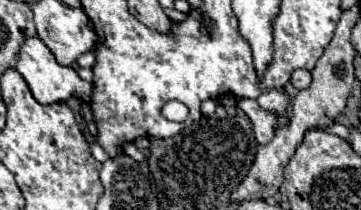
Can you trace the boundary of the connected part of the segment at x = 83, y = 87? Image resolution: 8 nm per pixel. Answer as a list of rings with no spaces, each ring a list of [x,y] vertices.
[[[28,38],[22,44],[20,56],[18,56],[18,66],[16,70],[20,72],[20,76],[26,80],[26,84],[30,86],[32,96],[40,102],[40,104],[54,104],[54,102],[66,102],[72,96],[82,98],[84,102],[90,100],[92,94],[92,84],[82,80],[74,68],[68,66],[60,66],[54,58],[54,54],[46,48],[46,44],[40,38]]]

